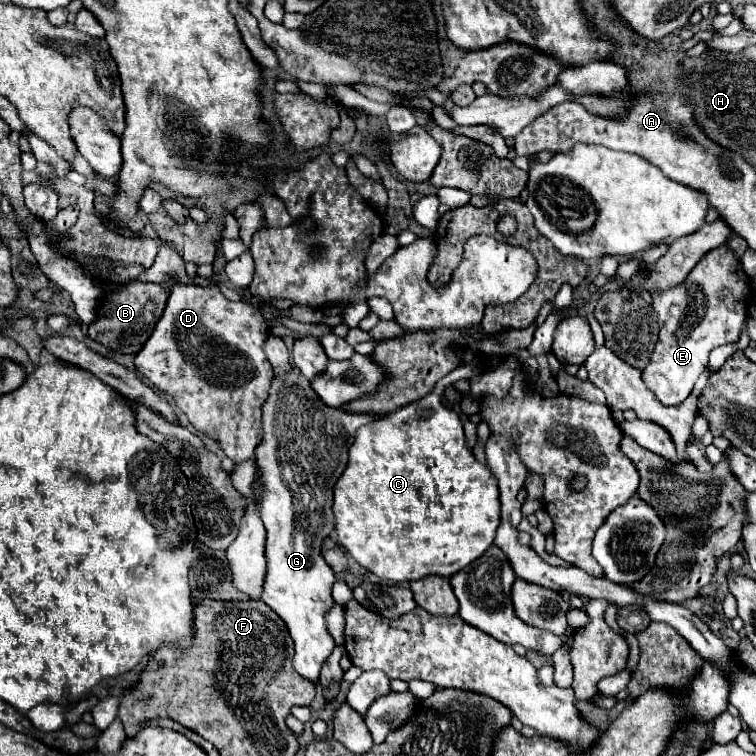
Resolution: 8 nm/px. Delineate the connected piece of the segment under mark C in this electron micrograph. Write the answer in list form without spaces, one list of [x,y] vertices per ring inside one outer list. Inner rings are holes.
[[[442,381],[436,385],[436,389],[414,401],[408,403],[406,407],[384,415],[384,417],[376,417],[372,423],[360,427],[356,431],[356,439],[348,451],[348,465],[346,471],[340,475],[340,479],[334,485],[334,503],[332,503],[332,511],[334,511],[334,519],[336,519],[336,533],[338,533],[338,541],[340,545],[370,573],[378,575],[380,579],[386,581],[394,581],[394,583],[406,583],[406,581],[414,581],[414,579],[422,579],[426,575],[440,575],[440,577],[452,577],[454,573],[458,573],[460,569],[464,569],[466,565],[470,565],[474,559],[478,559],[492,543],[496,537],[496,529],[500,523],[500,501],[498,501],[498,483],[494,481],[494,475],[490,473],[488,467],[484,467],[482,463],[478,463],[474,459],[474,455],[466,449],[466,439],[464,439],[464,429],[462,429],[462,421],[458,417],[458,413],[454,409],[442,407]]]

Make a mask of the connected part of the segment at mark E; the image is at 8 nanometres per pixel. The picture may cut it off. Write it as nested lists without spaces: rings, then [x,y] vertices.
[[[728,245],[706,253],[678,287],[652,293],[652,307],[658,313],[660,333],[650,361],[642,371],[642,379],[662,405],[672,407],[682,403],[690,395],[698,375],[706,369],[710,351],[740,339],[752,299],[750,277]]]

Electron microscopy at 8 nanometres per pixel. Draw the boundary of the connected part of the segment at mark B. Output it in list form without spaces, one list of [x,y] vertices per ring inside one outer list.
[[[168,275],[166,281],[162,281],[162,283],[130,281],[128,285],[120,287],[116,291],[110,291],[104,299],[104,305],[98,307],[96,319],[88,325],[88,335],[108,349],[136,355],[144,347],[146,339],[150,339],[156,323],[160,321],[160,317],[166,309],[166,301],[172,293],[172,287],[178,283],[180,281],[176,275]]]

